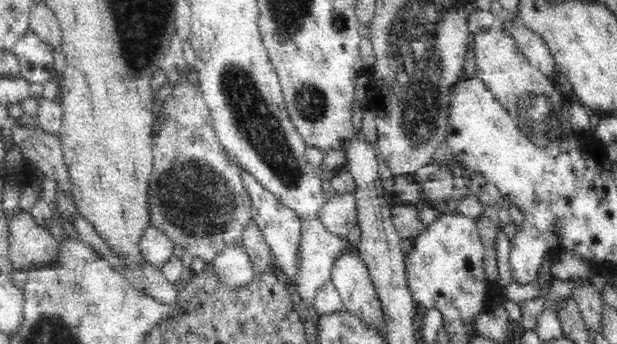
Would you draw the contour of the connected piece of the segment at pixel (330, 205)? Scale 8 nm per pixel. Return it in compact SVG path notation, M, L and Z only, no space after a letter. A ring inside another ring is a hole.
M333 194L322 206L322 222L328 232L347 238L349 229L357 224L358 206L355 194Z

